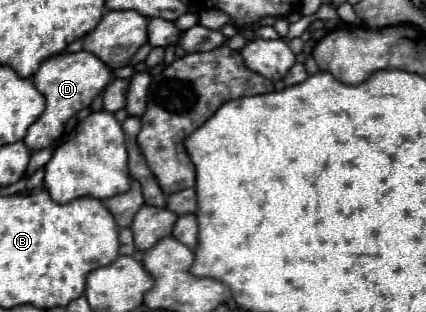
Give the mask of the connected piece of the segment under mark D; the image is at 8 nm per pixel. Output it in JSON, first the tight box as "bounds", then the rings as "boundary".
{"bounds":[24,52,112,152],"boundary":[[[74,52],[74,54],[58,54],[42,62],[38,72],[32,76],[36,88],[44,94],[46,98],[46,110],[44,114],[28,128],[28,134],[24,138],[26,146],[36,152],[42,148],[52,146],[62,134],[64,134],[64,124],[80,110],[88,108],[92,100],[110,84],[112,80],[112,70],[92,52]]]}

